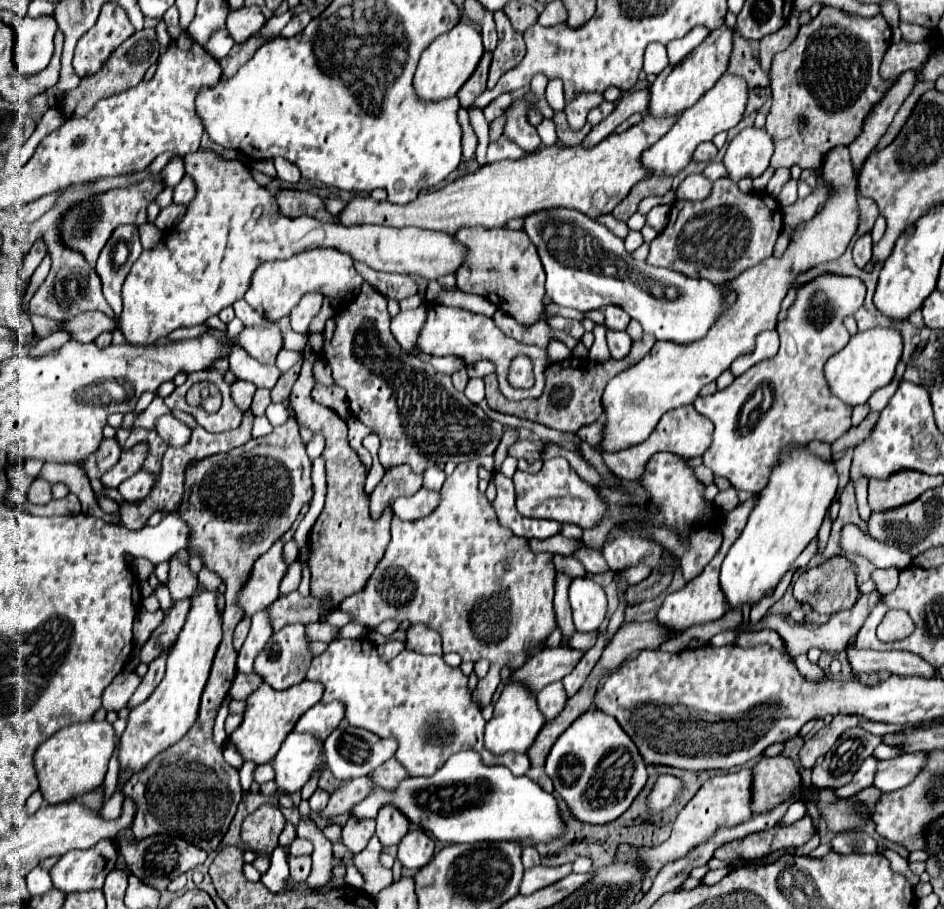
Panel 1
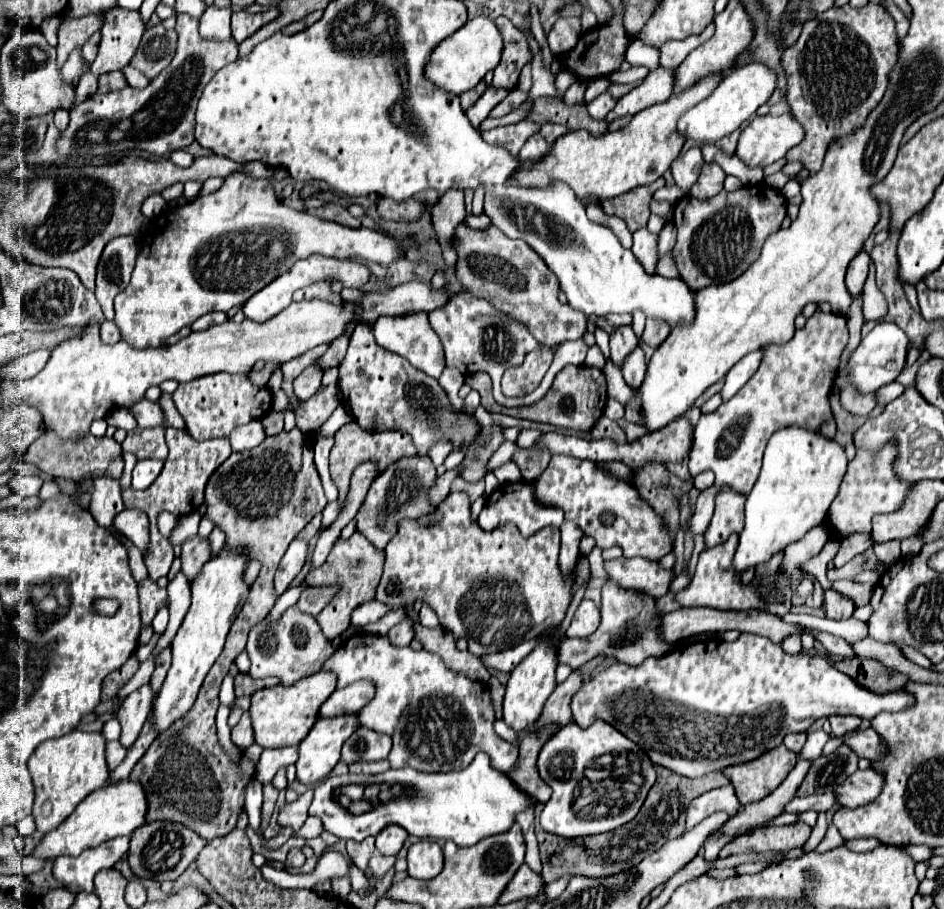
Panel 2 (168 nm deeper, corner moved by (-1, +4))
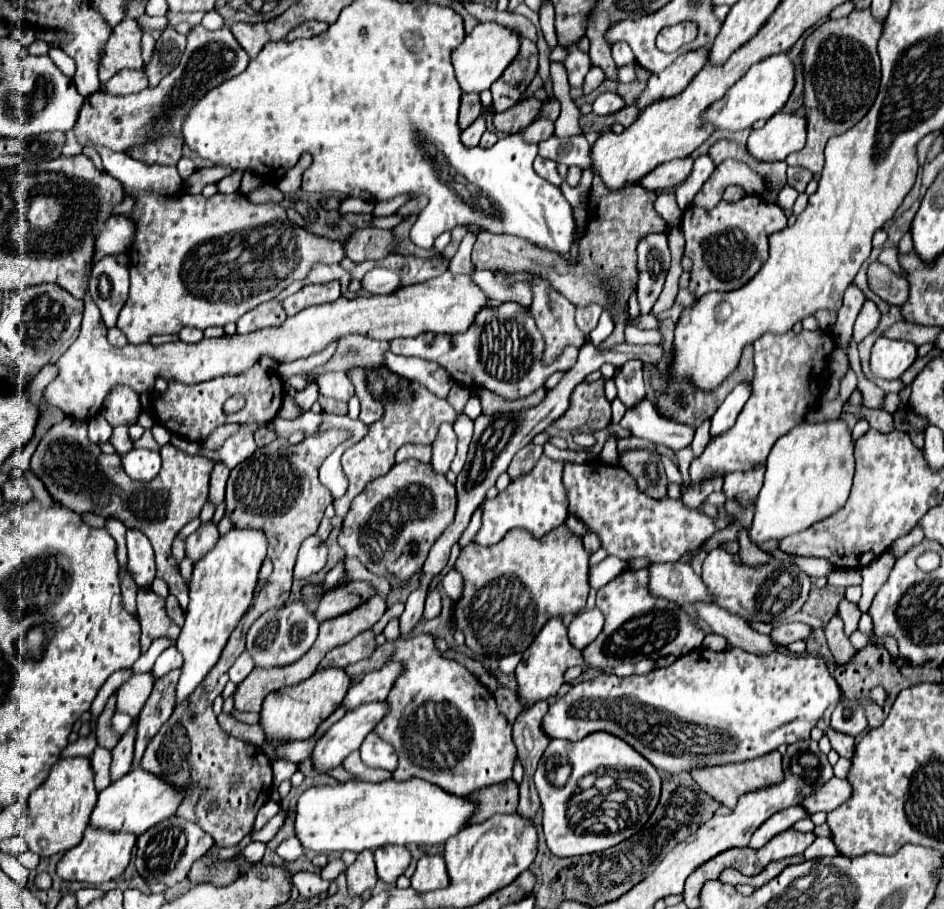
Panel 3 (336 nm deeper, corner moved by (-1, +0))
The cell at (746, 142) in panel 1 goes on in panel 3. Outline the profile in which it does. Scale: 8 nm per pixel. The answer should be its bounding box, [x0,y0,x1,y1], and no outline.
[748,113,806,161]

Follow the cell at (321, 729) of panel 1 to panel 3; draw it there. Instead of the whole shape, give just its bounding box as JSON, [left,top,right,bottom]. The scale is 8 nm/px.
[342,661,402,711]

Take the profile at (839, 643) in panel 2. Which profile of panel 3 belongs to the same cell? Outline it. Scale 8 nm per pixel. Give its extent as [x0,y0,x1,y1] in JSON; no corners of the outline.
[770,623,812,647]

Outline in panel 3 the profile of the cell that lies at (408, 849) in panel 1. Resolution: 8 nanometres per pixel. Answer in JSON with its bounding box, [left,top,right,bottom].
[412,855,450,893]

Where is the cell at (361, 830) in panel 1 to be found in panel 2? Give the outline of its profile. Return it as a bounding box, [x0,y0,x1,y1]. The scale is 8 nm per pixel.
[346,837,376,873]

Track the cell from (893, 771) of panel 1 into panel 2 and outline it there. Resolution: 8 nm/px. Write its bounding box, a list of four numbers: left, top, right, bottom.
[836,769,884,809]

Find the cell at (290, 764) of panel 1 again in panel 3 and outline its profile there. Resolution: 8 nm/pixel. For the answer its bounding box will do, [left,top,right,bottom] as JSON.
[312,701,390,773]

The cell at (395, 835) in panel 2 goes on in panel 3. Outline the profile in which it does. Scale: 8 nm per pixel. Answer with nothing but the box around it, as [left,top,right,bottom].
[374,845,412,883]

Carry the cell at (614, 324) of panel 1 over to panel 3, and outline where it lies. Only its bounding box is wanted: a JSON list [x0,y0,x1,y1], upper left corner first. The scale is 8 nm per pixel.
[616,363,646,407]

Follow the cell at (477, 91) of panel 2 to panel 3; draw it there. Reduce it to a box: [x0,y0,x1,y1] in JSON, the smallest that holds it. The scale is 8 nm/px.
[458,93,480,131]

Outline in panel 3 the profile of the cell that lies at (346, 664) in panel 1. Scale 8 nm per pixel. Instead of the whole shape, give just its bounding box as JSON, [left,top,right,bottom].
[346,633,516,797]

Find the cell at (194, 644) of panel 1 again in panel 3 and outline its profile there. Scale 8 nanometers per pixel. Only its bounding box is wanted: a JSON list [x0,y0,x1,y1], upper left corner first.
[176,529,268,703]

